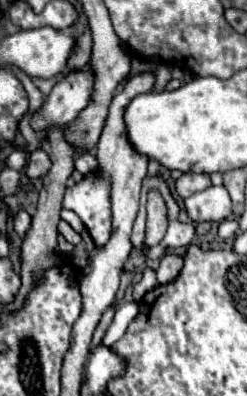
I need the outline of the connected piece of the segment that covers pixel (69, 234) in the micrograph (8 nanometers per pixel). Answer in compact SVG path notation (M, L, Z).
M60 221L60 223L58 223L58 233L60 233L68 243L72 243L72 245L78 245L78 243L82 241L82 237L80 237L66 221Z

